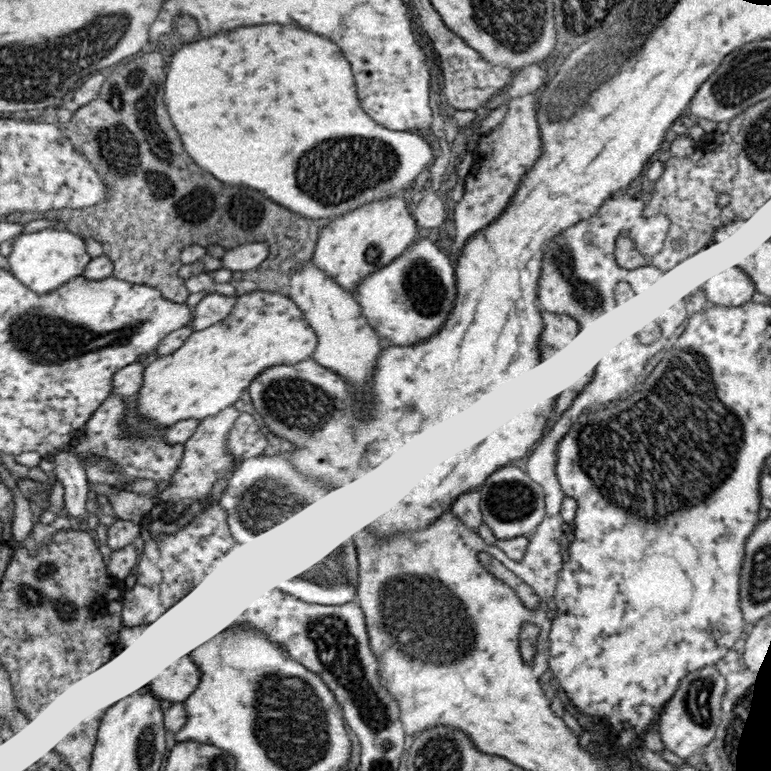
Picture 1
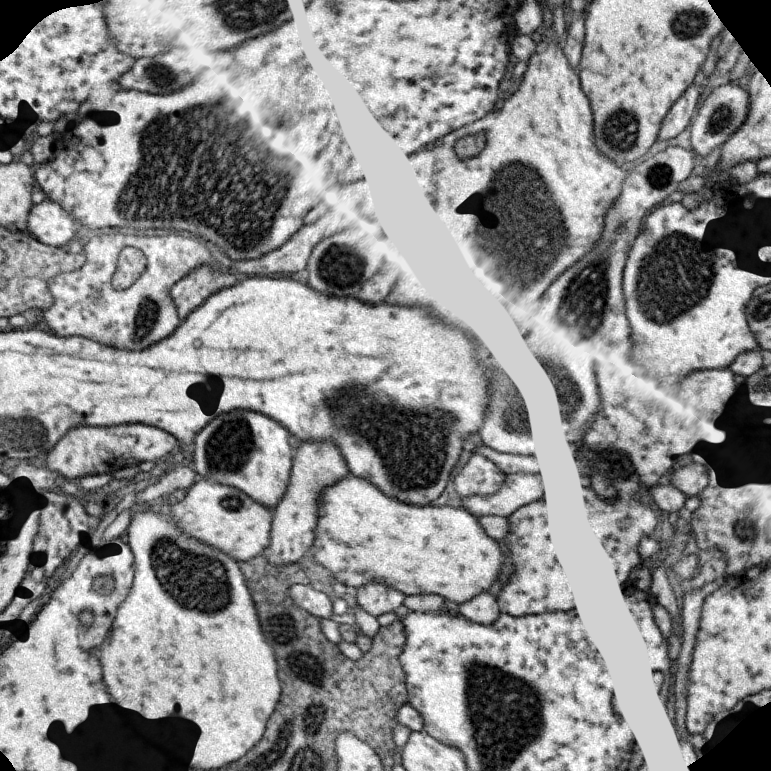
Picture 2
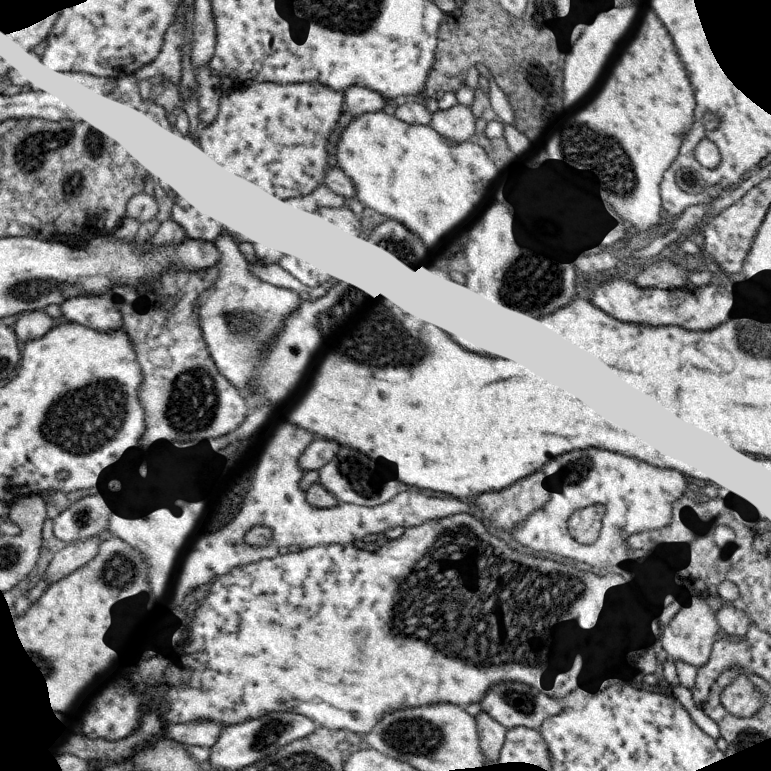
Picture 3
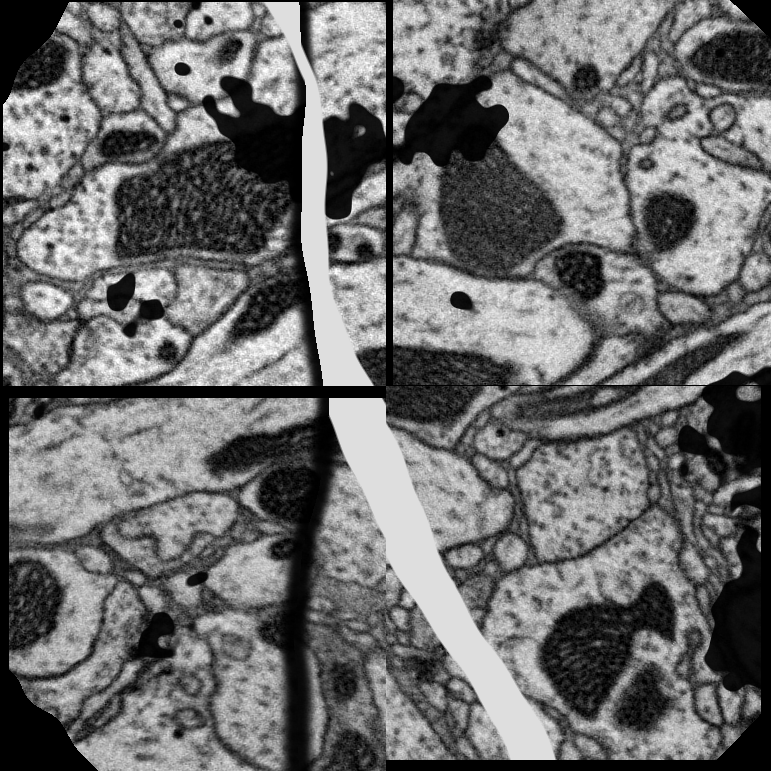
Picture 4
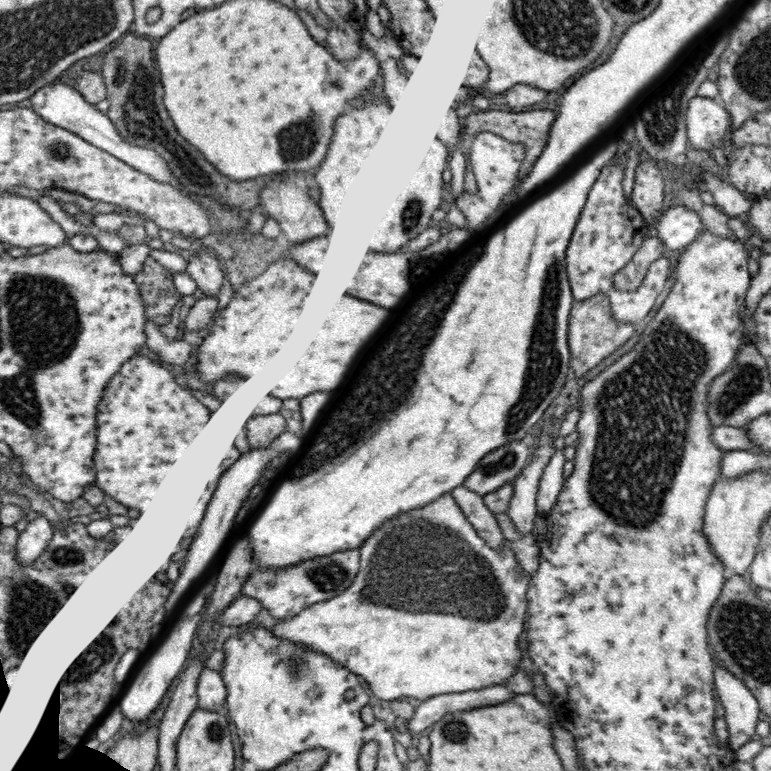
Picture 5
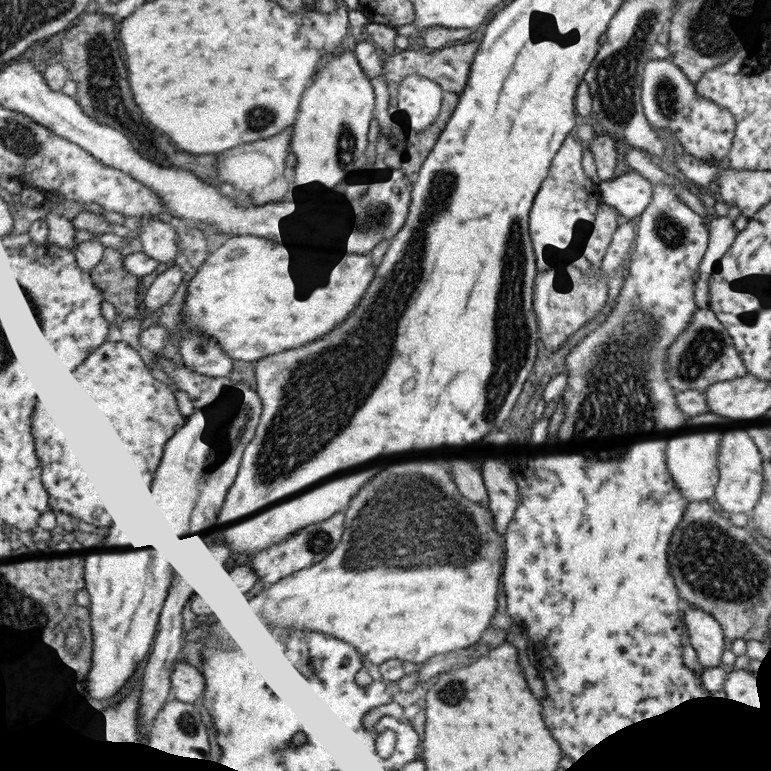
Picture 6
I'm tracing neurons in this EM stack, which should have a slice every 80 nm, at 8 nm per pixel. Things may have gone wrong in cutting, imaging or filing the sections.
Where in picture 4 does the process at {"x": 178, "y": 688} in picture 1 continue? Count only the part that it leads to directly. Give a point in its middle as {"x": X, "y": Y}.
{"x": 681, "y": 307}

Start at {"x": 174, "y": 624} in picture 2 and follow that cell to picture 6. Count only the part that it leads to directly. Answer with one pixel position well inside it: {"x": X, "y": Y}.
{"x": 220, "y": 65}

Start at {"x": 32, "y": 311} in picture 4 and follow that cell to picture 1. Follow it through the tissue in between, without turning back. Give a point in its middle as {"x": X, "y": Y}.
{"x": 727, "y": 286}

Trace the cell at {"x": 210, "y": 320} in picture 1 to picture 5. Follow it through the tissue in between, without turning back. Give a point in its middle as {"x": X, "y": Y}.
{"x": 206, "y": 271}

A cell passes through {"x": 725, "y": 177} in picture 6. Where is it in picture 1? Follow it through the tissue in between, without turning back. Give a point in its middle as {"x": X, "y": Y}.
{"x": 769, "y": 264}

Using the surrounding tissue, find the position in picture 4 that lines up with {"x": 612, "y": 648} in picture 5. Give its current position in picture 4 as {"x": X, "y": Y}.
{"x": 421, "y": 45}

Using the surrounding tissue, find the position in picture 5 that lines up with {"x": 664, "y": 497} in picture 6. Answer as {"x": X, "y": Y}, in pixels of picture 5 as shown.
{"x": 693, "y": 572}

